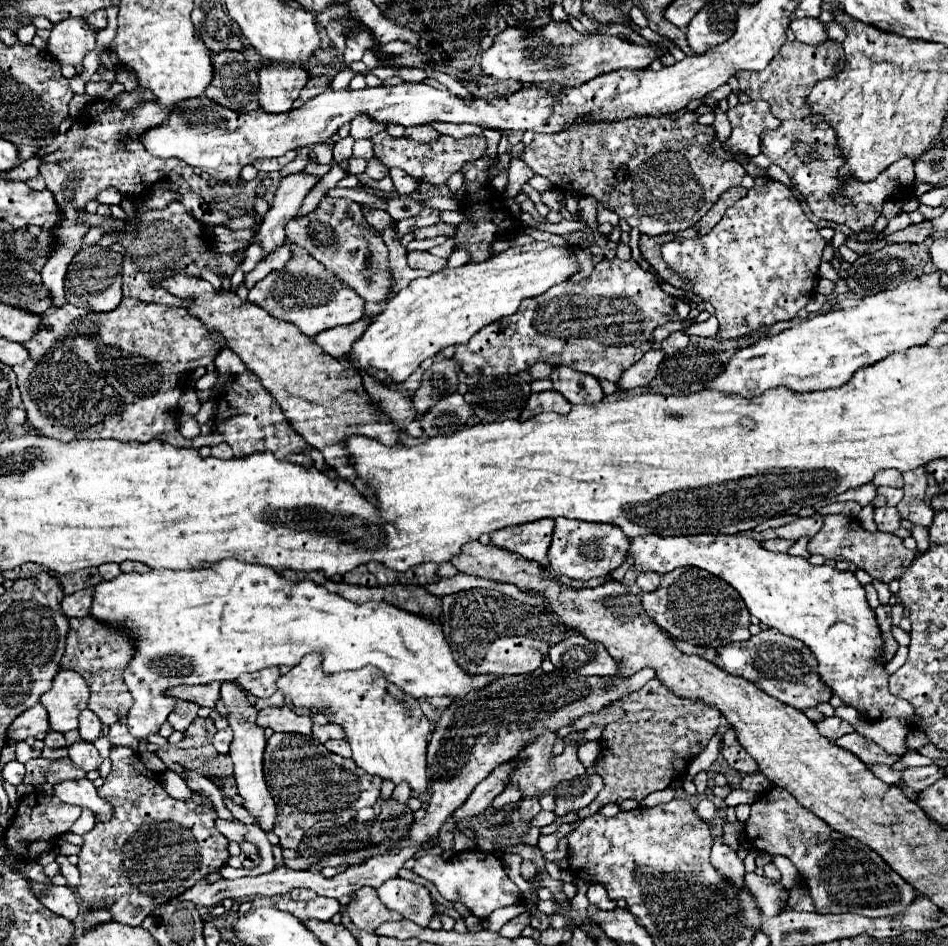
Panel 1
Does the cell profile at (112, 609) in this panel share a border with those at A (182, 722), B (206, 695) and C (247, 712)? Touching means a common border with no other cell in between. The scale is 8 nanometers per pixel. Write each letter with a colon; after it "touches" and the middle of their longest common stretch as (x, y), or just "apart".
A: touches (171, 710)
B: touches (170, 689)
C: touches (229, 680)

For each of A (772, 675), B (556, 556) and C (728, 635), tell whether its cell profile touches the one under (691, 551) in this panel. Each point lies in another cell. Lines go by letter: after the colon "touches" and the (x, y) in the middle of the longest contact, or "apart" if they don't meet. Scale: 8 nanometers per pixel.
A: touches (811, 653)
B: touches (628, 547)
C: touches (716, 576)

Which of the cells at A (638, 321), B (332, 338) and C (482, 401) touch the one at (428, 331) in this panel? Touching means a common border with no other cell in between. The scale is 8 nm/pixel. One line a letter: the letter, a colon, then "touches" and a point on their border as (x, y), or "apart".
A: touches (528, 299)
B: touches (358, 338)
C: apart

